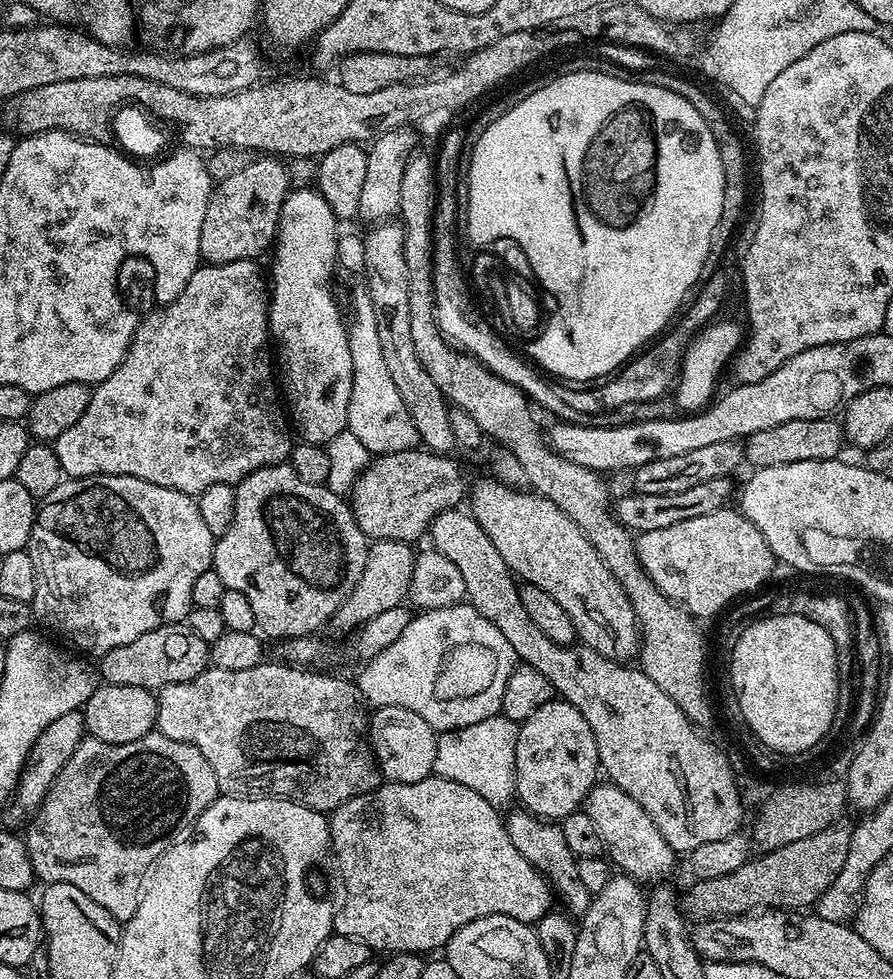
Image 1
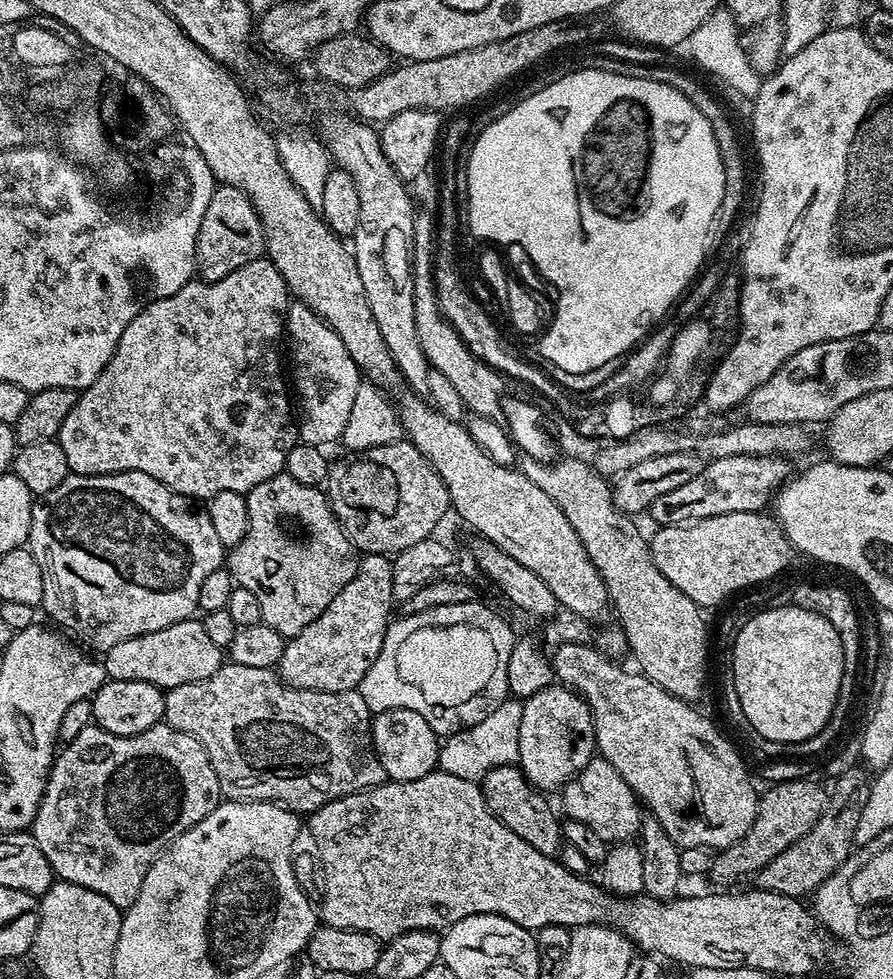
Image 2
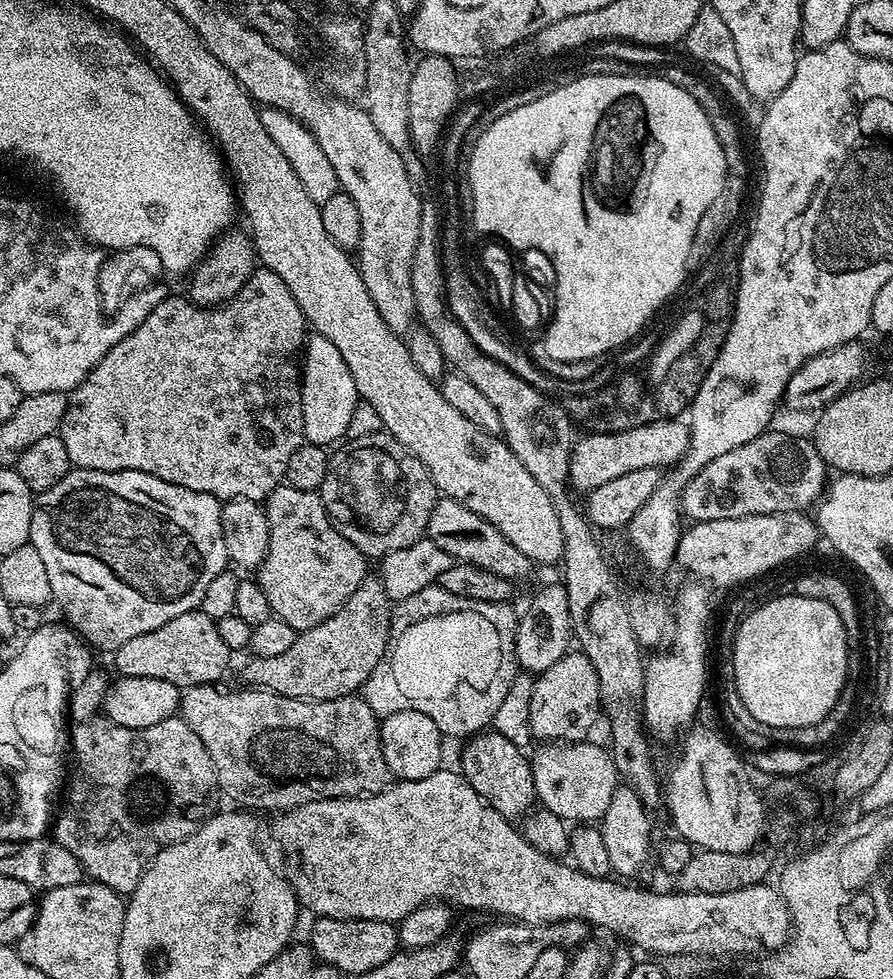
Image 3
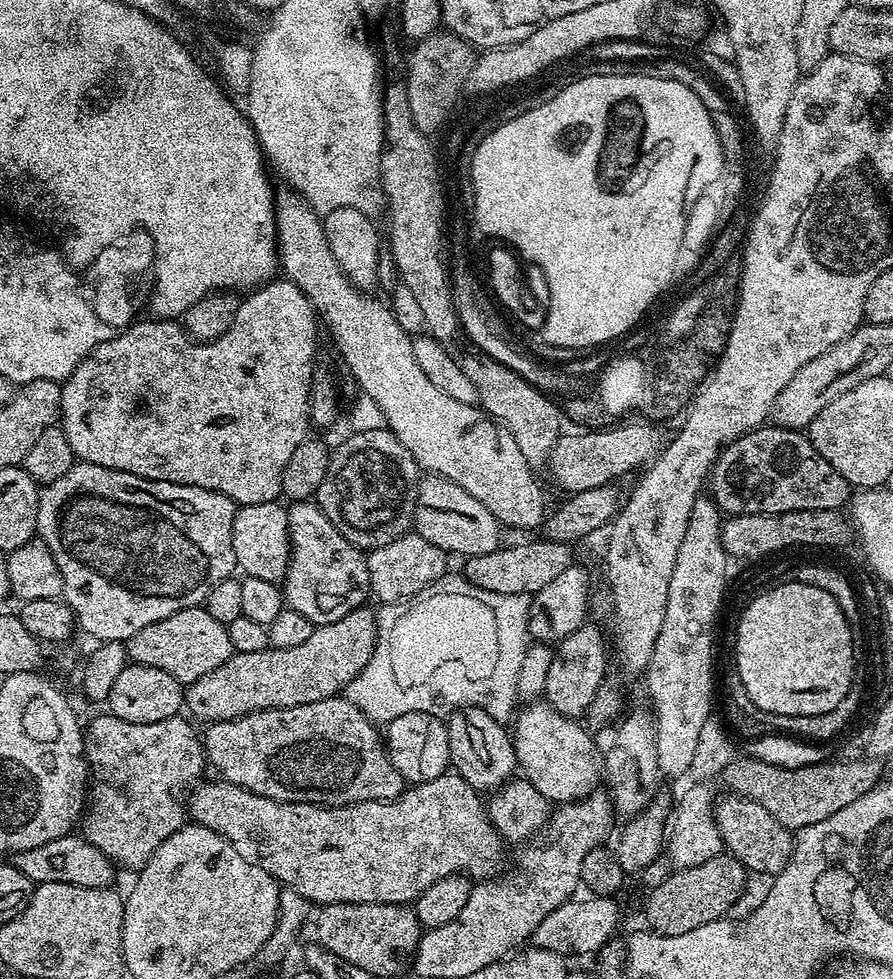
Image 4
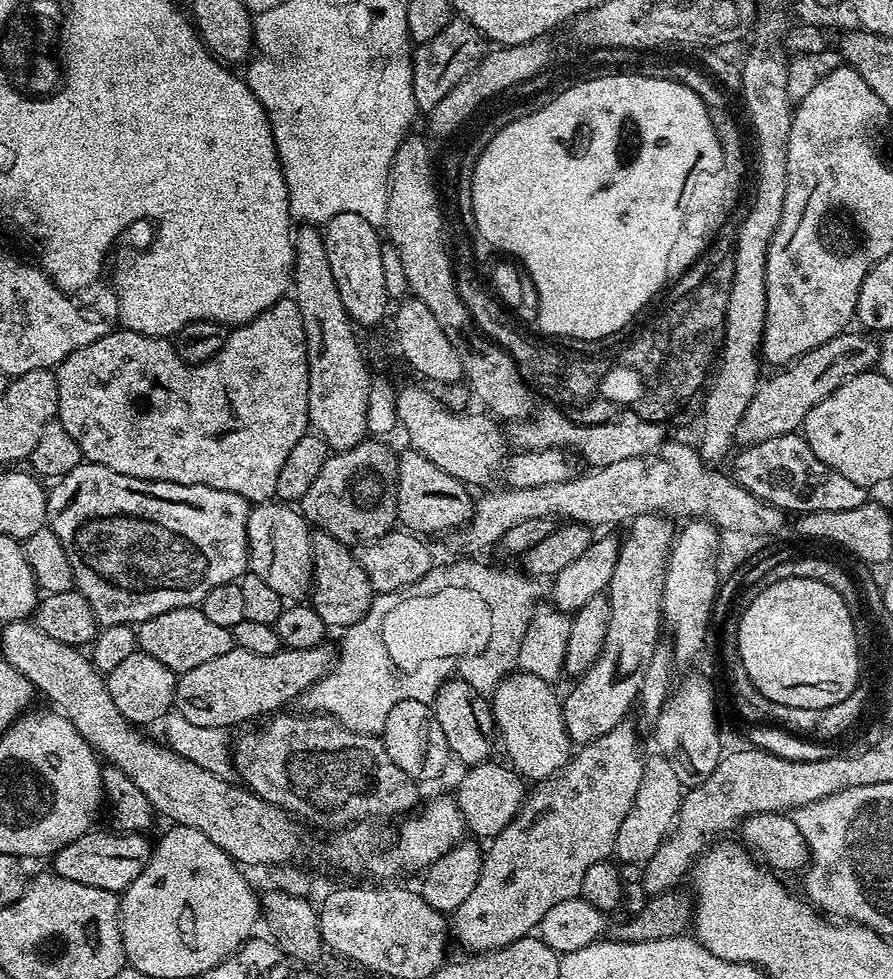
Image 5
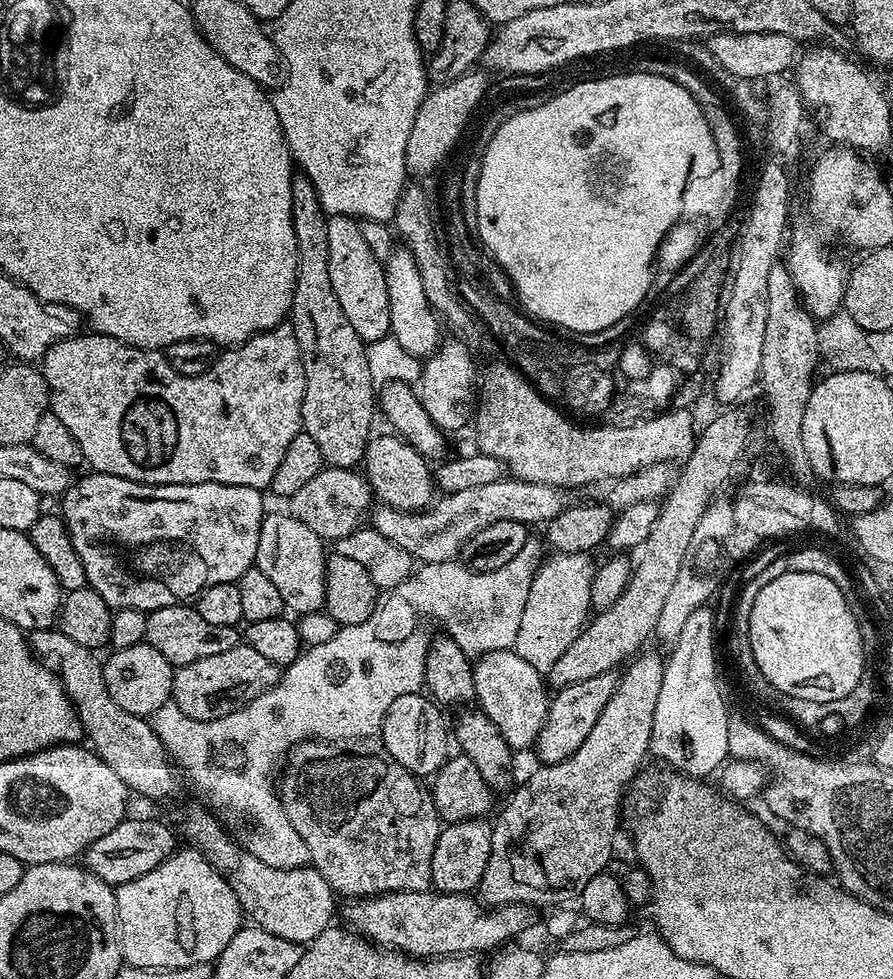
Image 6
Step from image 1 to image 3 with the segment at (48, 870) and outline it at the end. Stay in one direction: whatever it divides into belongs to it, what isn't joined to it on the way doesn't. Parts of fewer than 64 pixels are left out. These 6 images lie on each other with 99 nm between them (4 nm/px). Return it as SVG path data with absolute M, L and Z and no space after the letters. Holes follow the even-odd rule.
M101 714L89 720L81 720L71 729L70 775L66 780L66 791L63 793L62 803L54 816L54 838L59 844L66 846L66 850L70 850L74 858L78 858L89 881L105 884L110 890L121 894L130 894L138 886L144 869L162 849L174 842L182 842L190 834L194 834L194 830L201 828L209 816L213 815L212 795L217 795L217 792L214 762L210 762L210 754L206 754L206 746L202 746L202 738L198 738L198 734L194 734L194 730L190 730L188 723L179 715L171 716L166 722L158 722L158 726L131 728L118 726L113 720Z

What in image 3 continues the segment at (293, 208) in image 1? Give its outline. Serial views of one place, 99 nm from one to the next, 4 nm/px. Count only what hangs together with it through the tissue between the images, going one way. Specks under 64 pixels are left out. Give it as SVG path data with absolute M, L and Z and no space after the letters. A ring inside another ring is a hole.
M312 334L305 339L302 349L300 393L305 441L321 446L332 446L343 441L348 435L350 418L354 417L354 410L357 404L361 403L361 399L354 386L354 377L346 367L346 361L330 343L330 338Z

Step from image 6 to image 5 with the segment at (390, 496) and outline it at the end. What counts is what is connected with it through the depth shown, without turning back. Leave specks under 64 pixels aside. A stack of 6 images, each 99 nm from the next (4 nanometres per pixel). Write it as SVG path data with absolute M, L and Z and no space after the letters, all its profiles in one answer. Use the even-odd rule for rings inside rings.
M407 450L400 452L398 456L398 483L396 485L396 506L398 509L398 520L407 531L417 534L428 534L424 532L445 532L463 528L472 516L474 507L474 496L471 496L469 489L458 478L446 474L446 470L438 470L430 458L426 458L421 452Z

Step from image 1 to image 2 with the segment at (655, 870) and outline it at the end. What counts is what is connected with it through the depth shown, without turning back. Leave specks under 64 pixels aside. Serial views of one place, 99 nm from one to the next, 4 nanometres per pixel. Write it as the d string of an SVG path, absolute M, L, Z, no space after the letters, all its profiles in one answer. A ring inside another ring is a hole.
M593 758L586 767L576 775L576 779L564 785L562 789L564 795L563 815L570 820L586 822L598 838L609 842L628 842L640 831L640 814L642 805L636 796L626 786L622 774L610 766L603 758Z

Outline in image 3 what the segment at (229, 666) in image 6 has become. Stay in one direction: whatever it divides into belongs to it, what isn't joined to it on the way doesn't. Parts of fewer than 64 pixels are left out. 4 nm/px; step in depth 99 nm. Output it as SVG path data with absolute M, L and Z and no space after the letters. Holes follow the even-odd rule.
M369 574L365 576L362 586L358 586L358 590L354 590L354 594L350 594L350 598L346 598L346 602L342 602L339 610L326 618L326 622L318 622L318 626L299 633L294 646L274 658L252 656L244 668L244 676L248 679L245 681L291 700L333 700L359 693L388 648L393 611L393 601L389 600L379 575Z

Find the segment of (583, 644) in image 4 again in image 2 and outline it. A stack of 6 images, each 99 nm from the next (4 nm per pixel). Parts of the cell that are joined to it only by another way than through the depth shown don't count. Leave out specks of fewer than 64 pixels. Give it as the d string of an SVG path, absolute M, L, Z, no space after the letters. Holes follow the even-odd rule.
M553 682L546 690L538 690L538 694L523 701L523 706L522 727L518 729L518 766L535 788L545 794L552 794L555 788L556 791L563 789L564 785L576 779L576 775L593 760L596 752L596 731L592 715L588 703L571 688L566 688L559 682Z

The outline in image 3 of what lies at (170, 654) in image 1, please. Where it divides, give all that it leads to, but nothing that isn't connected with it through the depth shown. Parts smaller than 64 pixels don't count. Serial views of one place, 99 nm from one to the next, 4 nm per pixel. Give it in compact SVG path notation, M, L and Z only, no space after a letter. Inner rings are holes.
M199 610L178 614L178 618L170 618L170 622L158 626L158 630L146 630L146 634L137 634L135 638L122 642L122 646L118 646L110 656L113 666L116 667L117 677L162 678L162 682L174 682L174 686L182 690L199 684L215 684L223 681L224 671L228 668L228 659L230 653L226 642L222 642L222 634L218 634L216 621Z

